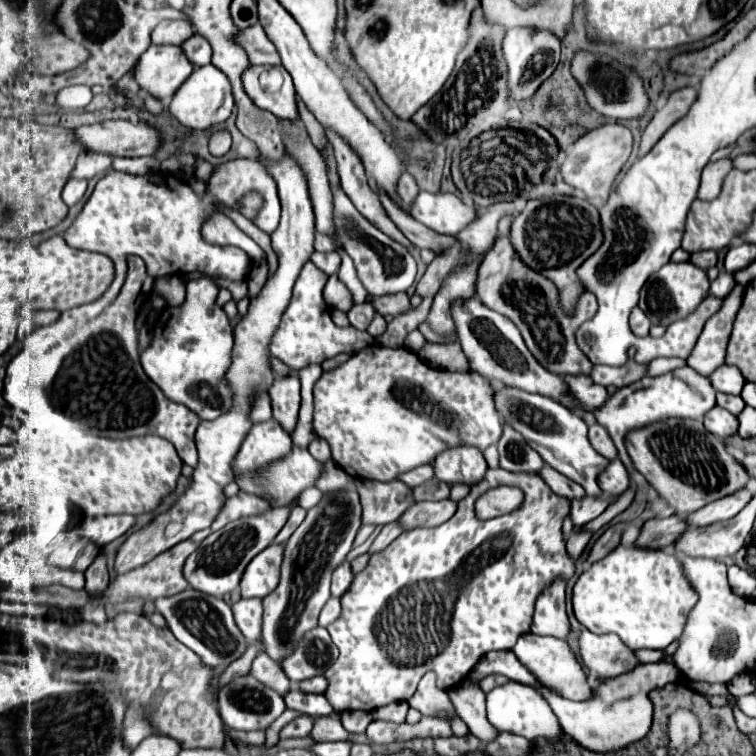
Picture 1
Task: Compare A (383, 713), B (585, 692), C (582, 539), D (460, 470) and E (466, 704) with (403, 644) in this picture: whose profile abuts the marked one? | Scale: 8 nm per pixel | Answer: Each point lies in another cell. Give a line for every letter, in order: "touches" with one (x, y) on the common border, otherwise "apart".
A: touches (388, 703)
B: touches (520, 637)
C: touches (567, 552)
D: touches (481, 478)
E: touches (457, 684)

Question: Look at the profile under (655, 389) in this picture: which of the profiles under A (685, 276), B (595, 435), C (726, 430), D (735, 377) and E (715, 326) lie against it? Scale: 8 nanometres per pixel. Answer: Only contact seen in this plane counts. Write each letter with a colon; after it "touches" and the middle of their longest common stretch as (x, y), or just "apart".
A: apart
B: touches (605, 429)
C: touches (707, 411)
D: touches (712, 385)
E: touches (697, 371)

